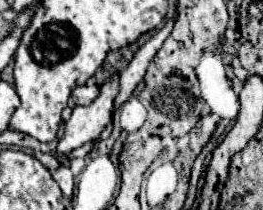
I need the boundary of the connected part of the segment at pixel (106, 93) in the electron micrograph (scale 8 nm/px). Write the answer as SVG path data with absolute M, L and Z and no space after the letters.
M106 81L100 85L100 95L94 103L90 103L88 107L74 107L72 117L64 121L64 133L56 143L54 157L68 155L72 149L78 149L84 143L96 139L110 121L116 95L118 87Z

